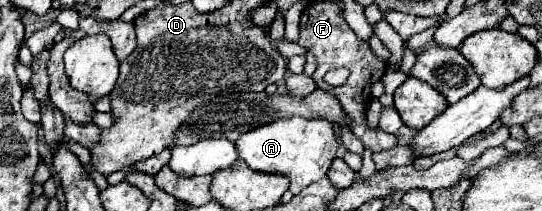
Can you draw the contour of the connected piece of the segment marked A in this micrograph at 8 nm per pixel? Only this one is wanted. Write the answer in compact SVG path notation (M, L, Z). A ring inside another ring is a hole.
M288 117L278 119L272 125L262 125L260 129L252 129L252 133L244 133L236 141L240 149L240 159L248 163L250 169L258 169L264 173L280 173L288 177L290 191L298 195L310 183L322 179L332 165L338 139L334 133L334 125L326 119L302 119L302 117Z

